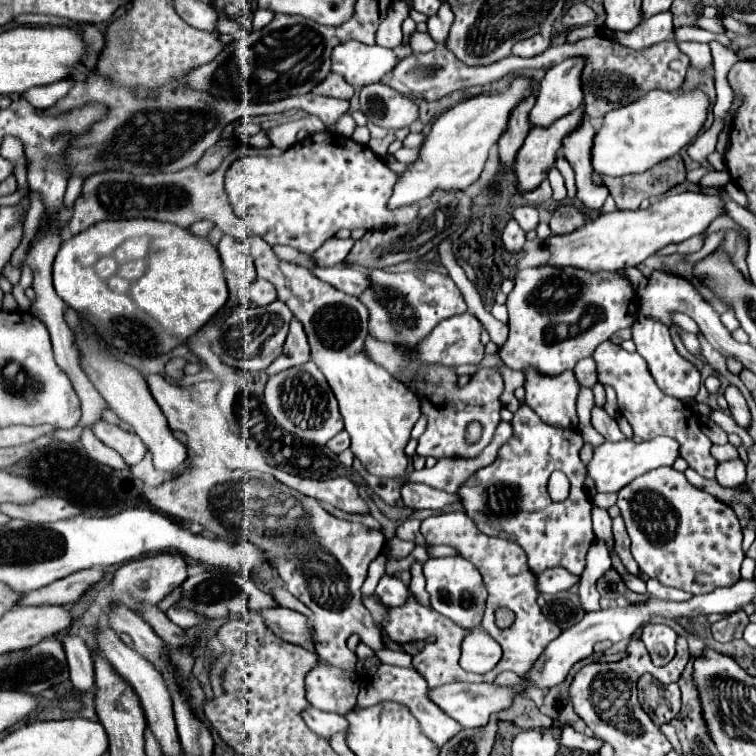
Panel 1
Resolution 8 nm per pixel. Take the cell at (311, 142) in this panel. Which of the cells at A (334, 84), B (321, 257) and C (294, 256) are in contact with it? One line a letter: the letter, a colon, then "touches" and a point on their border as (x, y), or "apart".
A: apart
B: touches (321, 245)
C: touches (292, 247)

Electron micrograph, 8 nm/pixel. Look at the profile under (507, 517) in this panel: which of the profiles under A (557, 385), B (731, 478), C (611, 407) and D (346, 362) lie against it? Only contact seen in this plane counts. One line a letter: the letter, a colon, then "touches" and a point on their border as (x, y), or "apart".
A: touches (544, 420)
B: apart
C: apart
D: touches (494, 460)

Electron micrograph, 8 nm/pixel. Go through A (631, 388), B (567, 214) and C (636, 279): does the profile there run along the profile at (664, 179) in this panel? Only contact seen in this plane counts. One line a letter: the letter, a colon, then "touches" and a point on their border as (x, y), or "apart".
A: apart
B: apart
C: apart

